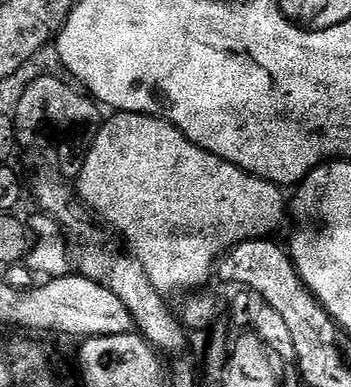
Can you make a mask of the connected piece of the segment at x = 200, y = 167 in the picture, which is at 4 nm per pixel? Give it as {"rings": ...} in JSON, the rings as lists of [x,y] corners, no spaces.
{"rings":[[[122,111],[111,116],[113,119],[105,118],[103,120],[102,126],[99,130],[96,131],[96,140],[94,141],[94,145],[90,149],[90,153],[86,157],[86,165],[82,165],[82,173],[78,176],[75,180],[74,187],[75,190],[78,192],[78,198],[81,203],[84,204],[85,207],[88,208],[89,211],[95,213],[113,232],[119,233],[121,236],[122,234],[125,235],[126,238],[132,242],[132,248],[130,247],[131,254],[137,261],[142,265],[142,269],[146,271],[146,277],[150,277],[150,285],[154,285],[154,289],[158,289],[160,294],[168,297],[171,296],[171,291],[188,291],[184,293],[192,293],[195,292],[197,289],[203,288],[200,287],[203,285],[204,282],[207,281],[208,278],[213,278],[214,272],[217,270],[218,267],[218,260],[225,255],[226,252],[230,250],[232,247],[237,247],[242,241],[246,241],[247,239],[259,239],[261,237],[272,237],[275,236],[277,233],[276,230],[280,227],[280,222],[284,219],[284,195],[285,192],[281,190],[281,188],[277,187],[275,183],[267,183],[265,179],[260,179],[257,175],[251,175],[249,171],[244,171],[241,167],[235,167],[234,164],[228,163],[222,157],[218,157],[217,155],[211,155],[209,151],[204,151],[198,145],[194,145],[190,142],[188,138],[185,137],[184,134],[181,133],[179,129],[173,124],[169,123],[167,119],[163,117],[157,117],[155,115],[136,115],[132,111]]]}

